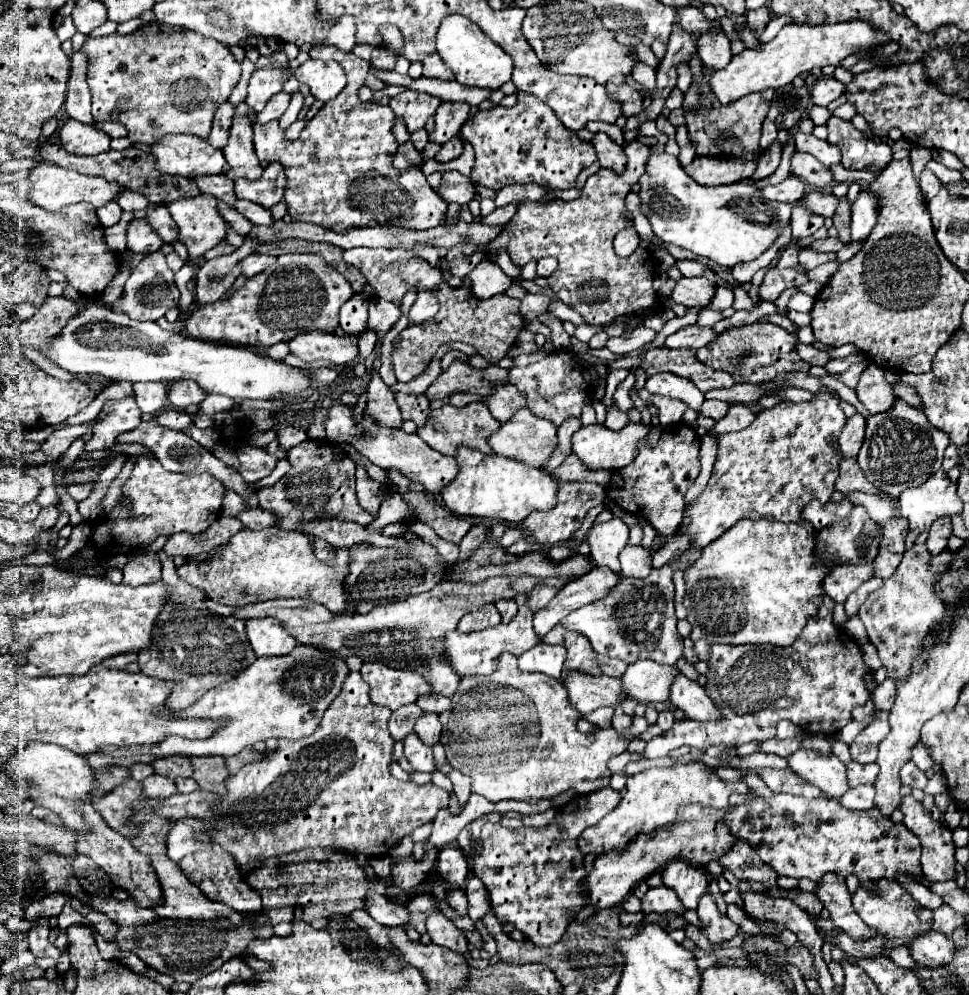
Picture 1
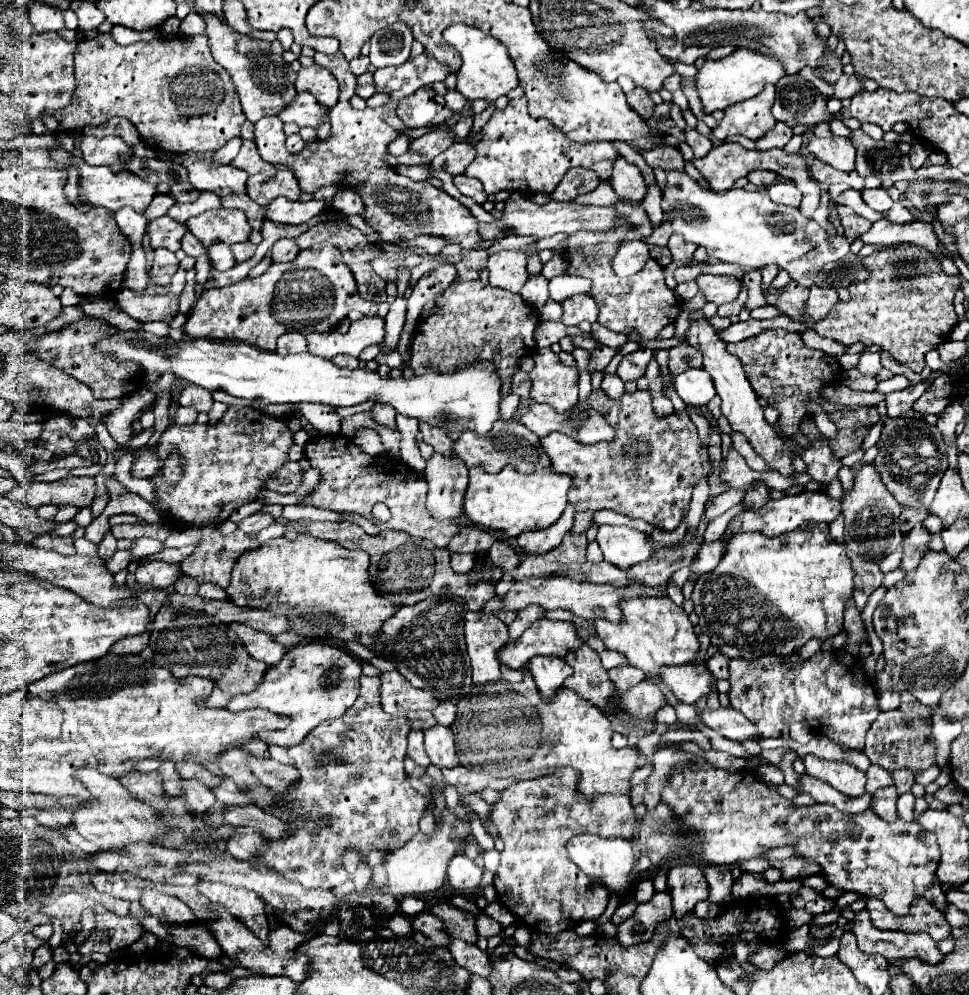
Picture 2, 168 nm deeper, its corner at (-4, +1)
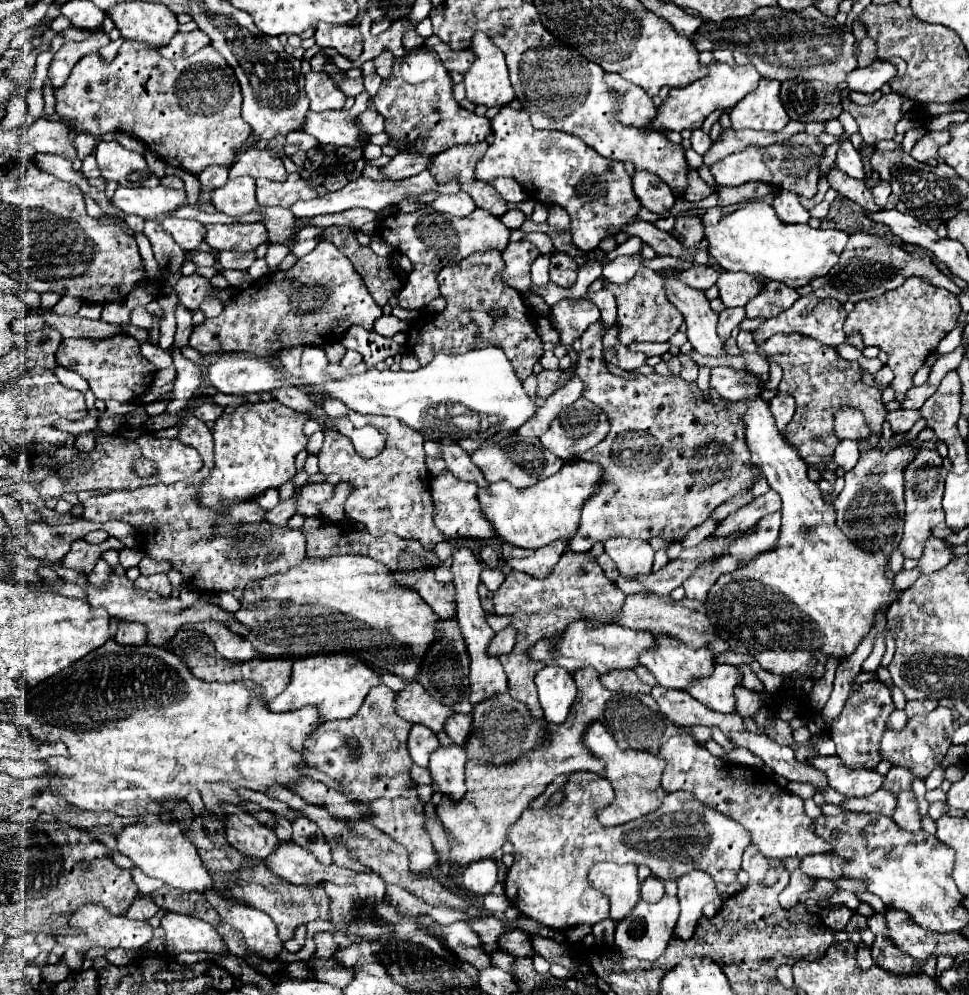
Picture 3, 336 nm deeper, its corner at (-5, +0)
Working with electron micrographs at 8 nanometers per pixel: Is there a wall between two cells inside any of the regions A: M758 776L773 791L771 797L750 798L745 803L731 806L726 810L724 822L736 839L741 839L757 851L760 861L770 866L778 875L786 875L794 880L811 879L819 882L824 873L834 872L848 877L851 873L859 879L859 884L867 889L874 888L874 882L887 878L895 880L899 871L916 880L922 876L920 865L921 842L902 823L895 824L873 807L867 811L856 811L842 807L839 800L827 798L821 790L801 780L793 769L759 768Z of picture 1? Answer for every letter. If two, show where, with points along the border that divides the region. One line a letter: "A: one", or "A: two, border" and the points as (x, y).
A: two, border (774, 792), (790, 792), (808, 797), (823, 796)

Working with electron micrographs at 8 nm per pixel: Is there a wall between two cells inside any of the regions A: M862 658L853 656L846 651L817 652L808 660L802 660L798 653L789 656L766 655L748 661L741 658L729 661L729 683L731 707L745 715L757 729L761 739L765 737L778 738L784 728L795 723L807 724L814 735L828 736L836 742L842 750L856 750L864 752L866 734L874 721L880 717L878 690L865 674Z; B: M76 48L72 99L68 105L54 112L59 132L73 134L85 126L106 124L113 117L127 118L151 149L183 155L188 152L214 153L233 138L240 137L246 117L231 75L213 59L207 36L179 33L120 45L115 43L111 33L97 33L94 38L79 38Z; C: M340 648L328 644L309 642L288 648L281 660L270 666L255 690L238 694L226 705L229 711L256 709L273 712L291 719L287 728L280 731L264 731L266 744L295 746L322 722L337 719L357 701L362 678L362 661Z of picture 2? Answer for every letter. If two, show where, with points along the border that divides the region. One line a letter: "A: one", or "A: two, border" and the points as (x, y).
A: one
B: one
C: one

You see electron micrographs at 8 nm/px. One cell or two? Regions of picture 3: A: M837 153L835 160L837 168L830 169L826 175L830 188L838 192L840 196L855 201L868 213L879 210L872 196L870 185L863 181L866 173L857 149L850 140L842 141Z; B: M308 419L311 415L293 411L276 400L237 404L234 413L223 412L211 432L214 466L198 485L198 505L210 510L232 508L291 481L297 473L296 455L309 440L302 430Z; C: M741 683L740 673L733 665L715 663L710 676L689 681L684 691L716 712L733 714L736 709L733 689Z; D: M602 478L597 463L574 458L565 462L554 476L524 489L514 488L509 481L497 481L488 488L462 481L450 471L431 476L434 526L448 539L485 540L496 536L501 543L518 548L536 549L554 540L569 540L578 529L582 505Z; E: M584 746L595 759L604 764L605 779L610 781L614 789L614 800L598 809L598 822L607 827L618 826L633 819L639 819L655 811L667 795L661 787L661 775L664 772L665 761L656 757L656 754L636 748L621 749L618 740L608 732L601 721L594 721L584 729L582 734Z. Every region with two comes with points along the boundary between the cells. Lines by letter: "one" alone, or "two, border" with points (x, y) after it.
A: two, border (837, 168), (849, 176), (862, 180)
B: one
C: one
D: two, border (479, 488), (477, 490), (477, 501), (480, 505), (480, 511), (491, 524), (495, 535)
E: one

